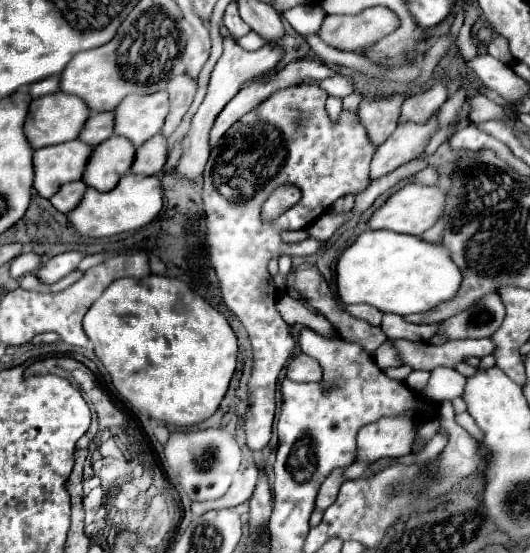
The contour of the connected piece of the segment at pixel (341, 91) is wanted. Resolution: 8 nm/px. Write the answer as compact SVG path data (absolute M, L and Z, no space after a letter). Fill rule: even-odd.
M336 75L336 77L326 79L322 83L316 83L316 85L320 85L322 89L326 89L330 95L336 95L336 97L346 97L354 91L354 83L346 75Z

